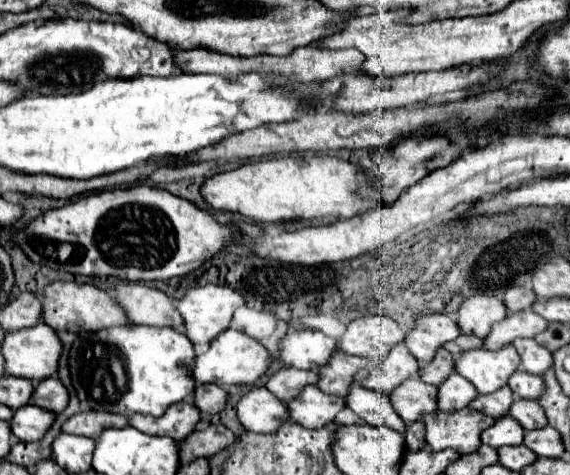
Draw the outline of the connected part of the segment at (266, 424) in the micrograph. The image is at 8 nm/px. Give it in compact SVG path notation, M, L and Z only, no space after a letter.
M252 387L244 393L236 405L236 415L238 421L254 433L272 433L288 419L284 403L266 387Z

